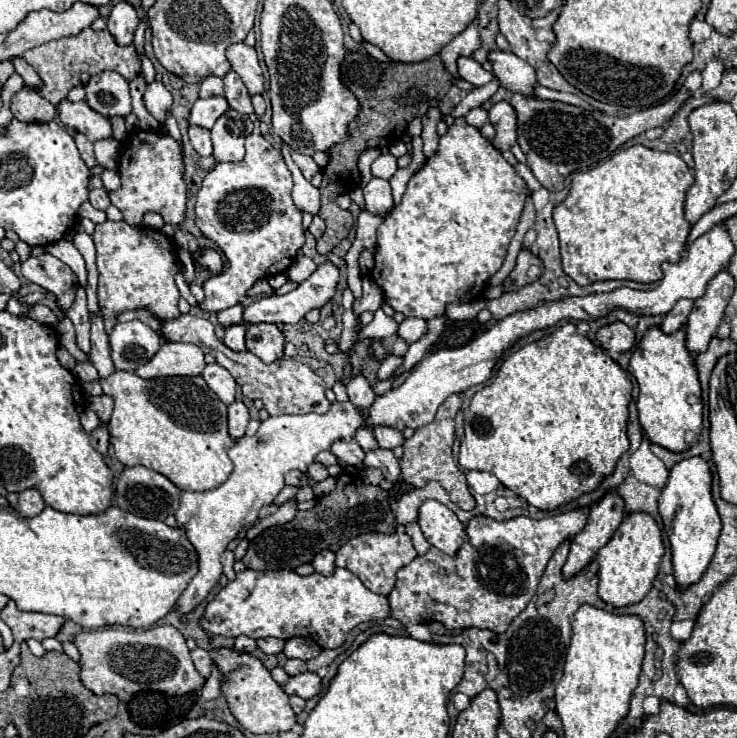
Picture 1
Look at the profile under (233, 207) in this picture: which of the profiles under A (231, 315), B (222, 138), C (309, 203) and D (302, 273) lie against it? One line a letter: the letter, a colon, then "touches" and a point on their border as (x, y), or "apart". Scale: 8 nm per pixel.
A: touches (229, 307)
B: touches (244, 154)
C: touches (292, 181)
D: touches (292, 262)

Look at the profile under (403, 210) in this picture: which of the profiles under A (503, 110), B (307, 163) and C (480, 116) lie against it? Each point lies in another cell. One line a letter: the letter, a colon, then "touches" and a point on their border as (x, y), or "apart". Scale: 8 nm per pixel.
A: touches (496, 147)
B: apart
C: touches (469, 123)

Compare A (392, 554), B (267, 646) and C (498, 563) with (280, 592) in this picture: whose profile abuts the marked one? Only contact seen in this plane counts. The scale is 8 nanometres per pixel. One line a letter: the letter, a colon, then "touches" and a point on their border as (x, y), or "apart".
A: touches (361, 581)
B: touches (272, 636)
C: touches (388, 604)

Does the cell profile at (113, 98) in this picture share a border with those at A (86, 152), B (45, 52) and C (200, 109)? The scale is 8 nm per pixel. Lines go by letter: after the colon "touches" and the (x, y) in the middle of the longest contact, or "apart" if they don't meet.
A: apart
B: touches (108, 70)
C: apart

